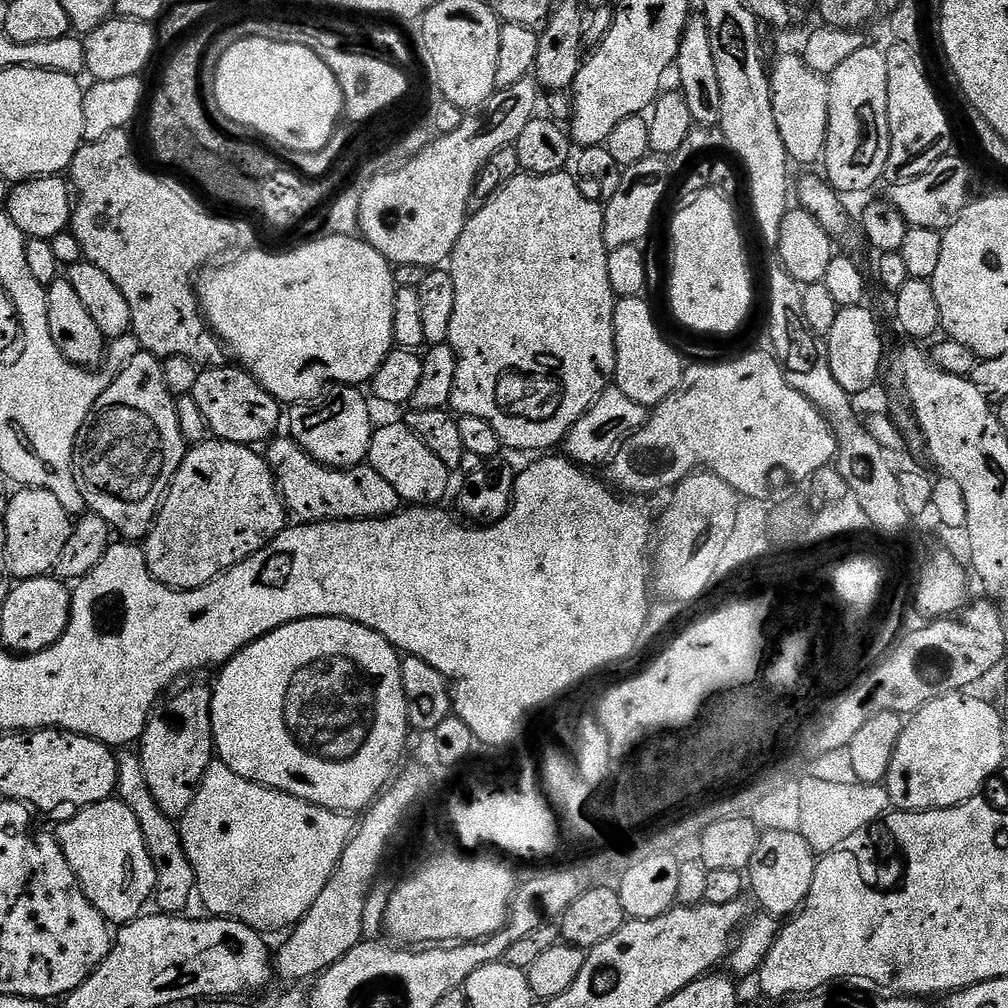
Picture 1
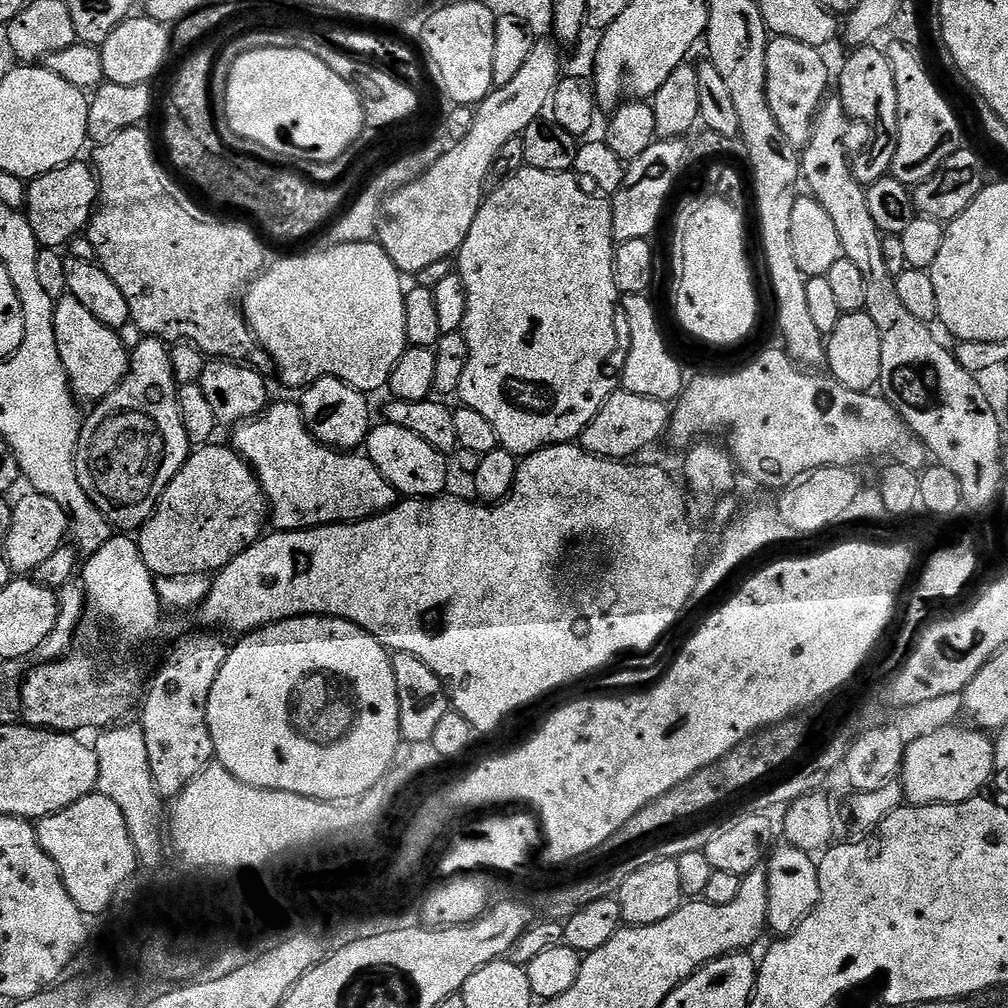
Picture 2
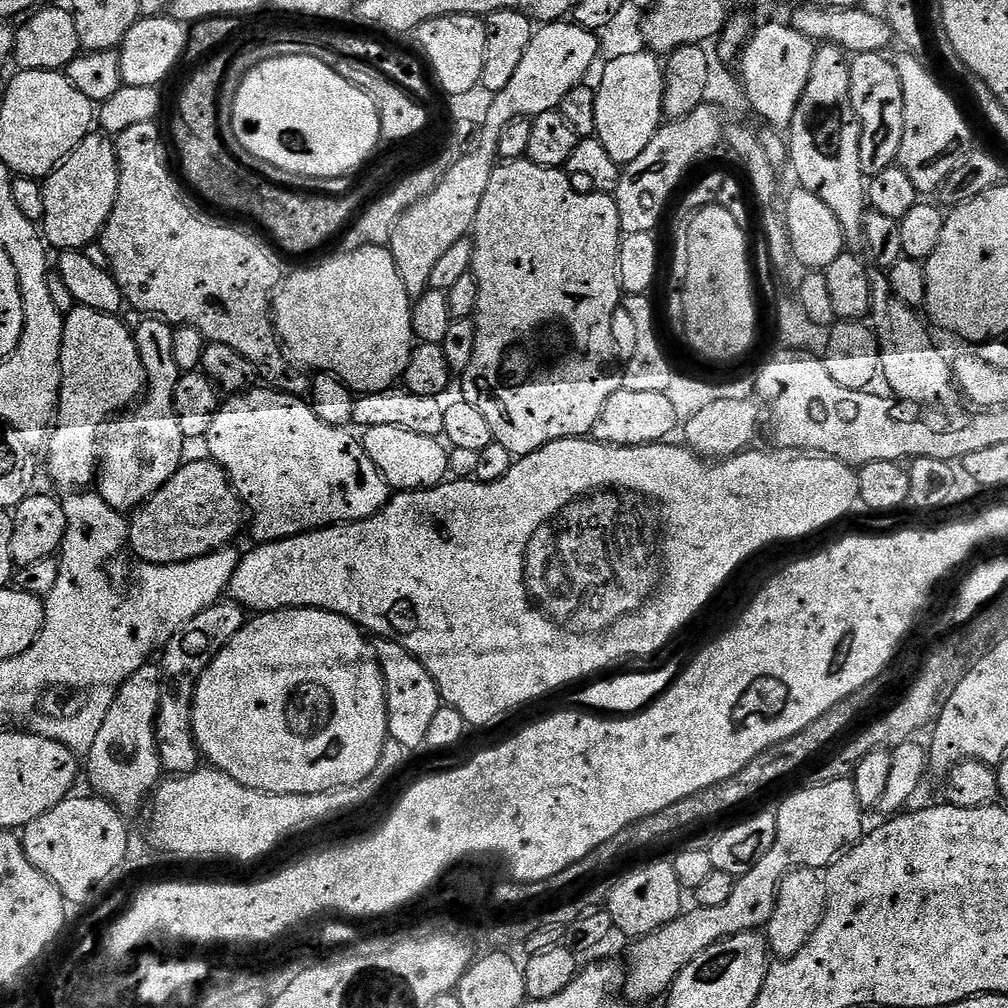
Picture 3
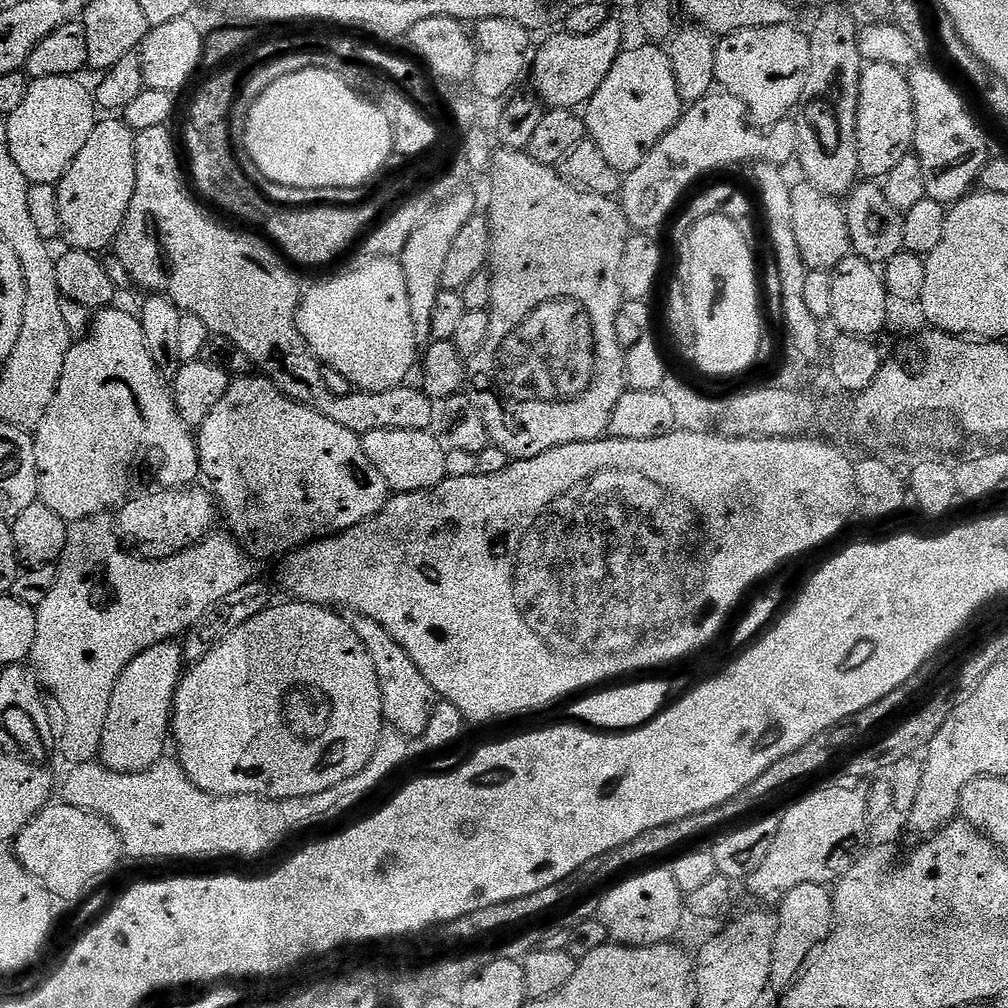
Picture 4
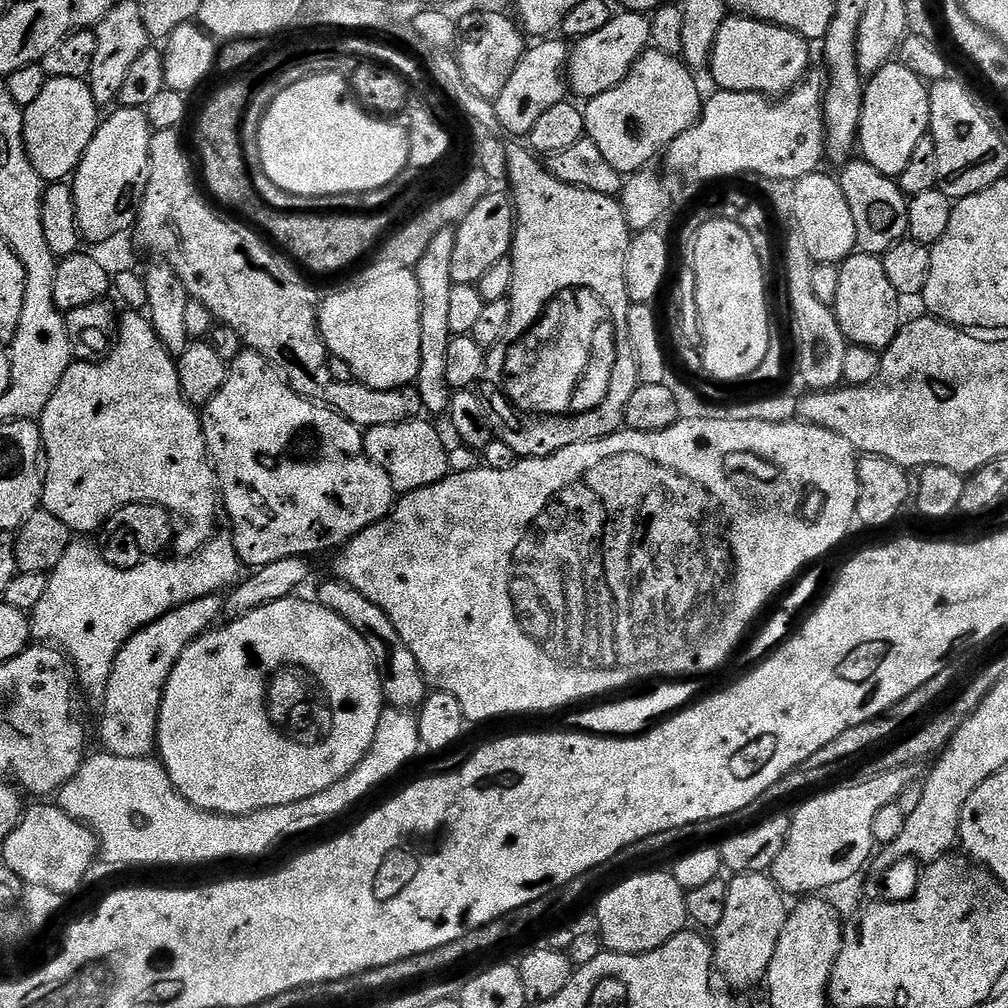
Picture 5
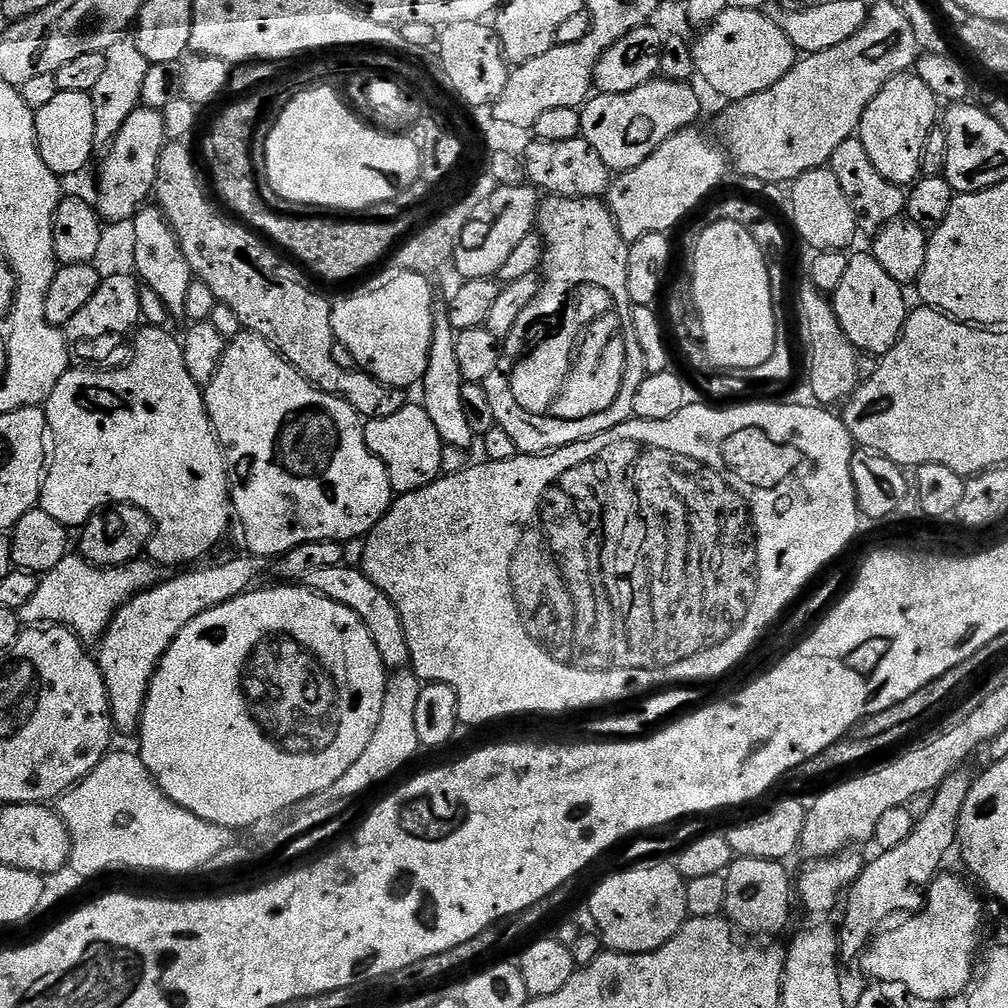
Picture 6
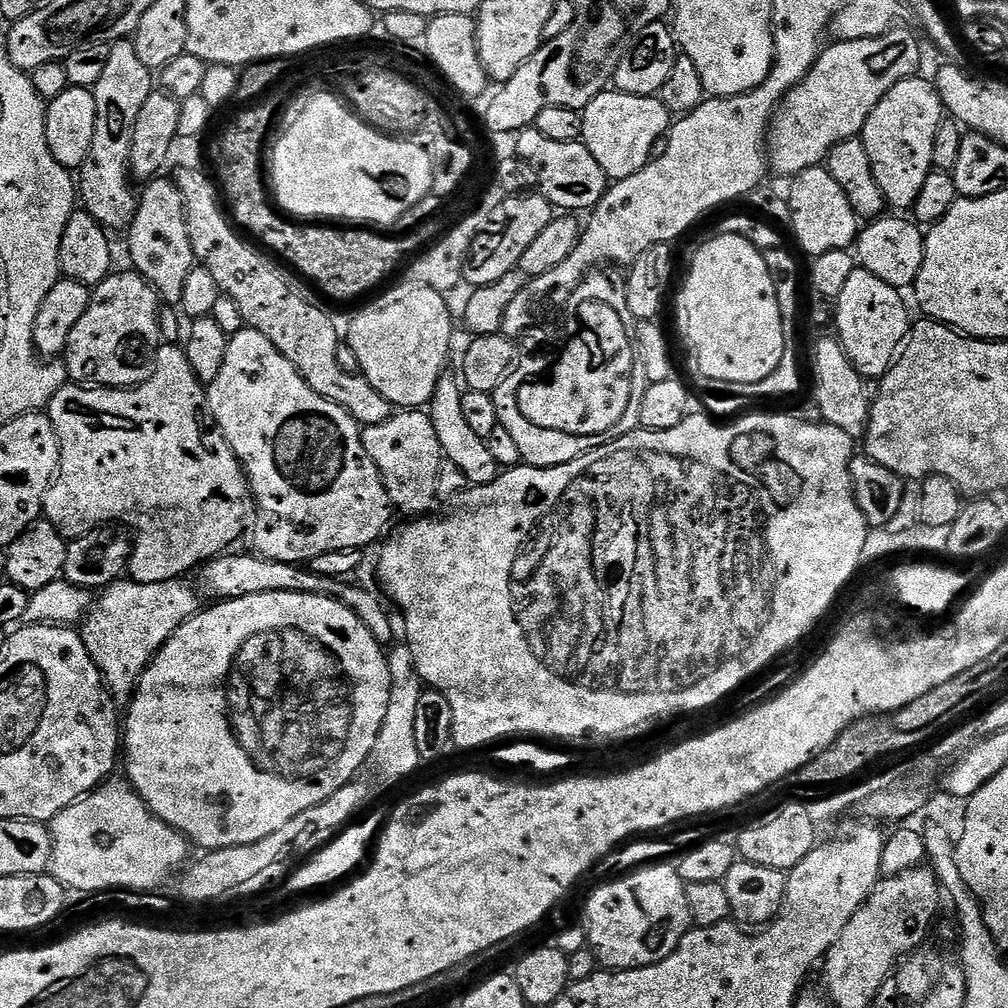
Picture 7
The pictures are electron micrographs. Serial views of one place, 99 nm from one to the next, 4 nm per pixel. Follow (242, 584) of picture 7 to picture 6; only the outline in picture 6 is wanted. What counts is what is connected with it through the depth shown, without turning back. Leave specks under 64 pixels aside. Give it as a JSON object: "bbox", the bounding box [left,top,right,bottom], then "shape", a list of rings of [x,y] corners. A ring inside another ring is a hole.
{"bbox":[306,564,411,670],"shape":[[[344,564],[329,566],[326,570],[317,570],[310,574],[306,586],[320,596],[330,598],[342,606],[346,606],[358,614],[358,618],[370,630],[370,638],[374,638],[374,646],[378,646],[378,654],[382,654],[382,662],[389,670],[404,670],[411,665],[410,646],[406,646],[406,630],[402,630],[402,618],[398,618],[398,610],[370,578],[359,567],[348,568]]]}

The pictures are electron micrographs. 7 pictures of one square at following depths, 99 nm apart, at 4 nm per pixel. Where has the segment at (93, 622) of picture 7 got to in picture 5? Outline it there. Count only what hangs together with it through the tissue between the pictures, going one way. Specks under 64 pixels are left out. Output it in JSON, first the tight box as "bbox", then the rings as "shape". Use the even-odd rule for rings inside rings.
{"bbox":[100,596,221,760],"shape":[[[203,596],[170,610],[124,643],[122,650],[118,650],[118,658],[114,658],[110,682],[102,697],[104,709],[100,712],[100,740],[104,743],[101,744],[103,751],[122,758],[142,760],[151,753],[148,751],[156,748],[156,727],[166,682],[186,646],[209,631],[221,616],[221,597]]]}

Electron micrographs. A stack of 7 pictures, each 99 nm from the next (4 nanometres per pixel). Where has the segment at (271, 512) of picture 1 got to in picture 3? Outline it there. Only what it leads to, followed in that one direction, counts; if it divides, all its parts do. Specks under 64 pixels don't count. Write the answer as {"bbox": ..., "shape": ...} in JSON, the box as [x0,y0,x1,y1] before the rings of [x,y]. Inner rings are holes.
{"bbox":[126,458,246,564],"shape":[[[203,458],[204,460],[192,460],[180,465],[180,469],[172,475],[166,482],[166,486],[162,486],[154,493],[145,504],[141,504],[139,508],[135,509],[131,513],[130,523],[126,528],[126,544],[132,552],[137,556],[137,561],[145,564],[181,564],[187,560],[193,560],[194,558],[202,558],[206,554],[211,552],[217,552],[220,548],[227,548],[233,543],[232,539],[240,532],[240,527],[245,527],[246,524],[246,509],[243,504],[240,503],[240,495],[232,488],[232,483],[229,482],[228,476],[224,473],[223,468],[219,468],[217,464],[210,458]]]}

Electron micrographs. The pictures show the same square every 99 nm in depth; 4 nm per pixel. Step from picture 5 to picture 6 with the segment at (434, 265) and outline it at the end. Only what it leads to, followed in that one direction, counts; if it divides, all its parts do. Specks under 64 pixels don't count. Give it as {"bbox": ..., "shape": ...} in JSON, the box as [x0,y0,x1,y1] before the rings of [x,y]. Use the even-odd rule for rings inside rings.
{"bbox":[422,311,474,449],"shape":[[[437,311],[434,318],[434,338],[430,346],[430,362],[426,366],[426,374],[422,381],[424,400],[422,407],[430,414],[430,422],[438,429],[438,434],[449,448],[471,449],[474,437],[470,430],[470,422],[466,422],[466,414],[462,411],[462,369],[458,367],[458,350],[456,349],[456,328],[450,322],[447,311]]]}

